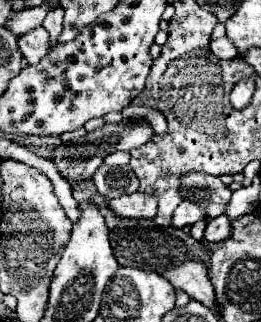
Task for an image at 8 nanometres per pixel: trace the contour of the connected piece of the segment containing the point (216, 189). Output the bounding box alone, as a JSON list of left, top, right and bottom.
[179,172,231,218]

